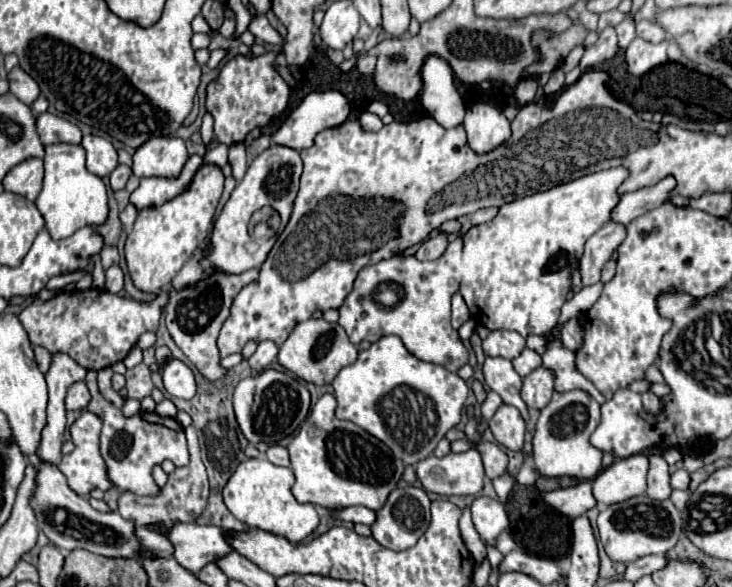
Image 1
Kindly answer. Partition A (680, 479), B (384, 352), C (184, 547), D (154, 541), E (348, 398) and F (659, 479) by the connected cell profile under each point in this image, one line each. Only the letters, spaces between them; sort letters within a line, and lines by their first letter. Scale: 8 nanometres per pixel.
A
B E
C
D
F

